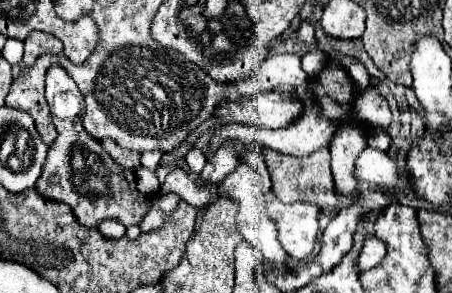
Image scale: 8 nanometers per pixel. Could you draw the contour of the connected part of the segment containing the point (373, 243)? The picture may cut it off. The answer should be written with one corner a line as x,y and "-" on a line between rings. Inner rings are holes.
376,237
364,239
362,251
360,251
360,257
358,257
358,263
356,263
358,273
376,267
382,261
384,255
386,255
386,245
382,245
380,239
376,239

